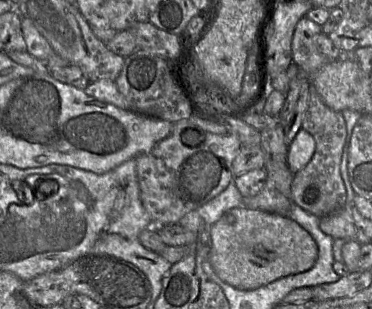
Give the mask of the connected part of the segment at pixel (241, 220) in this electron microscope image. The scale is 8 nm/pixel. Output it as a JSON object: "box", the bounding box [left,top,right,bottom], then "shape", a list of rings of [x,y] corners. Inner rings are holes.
{"box":[208,207,318,290],"shape":[[[237,207],[225,212],[210,227],[210,252],[208,261],[217,276],[238,290],[253,290],[277,279],[299,274],[311,269],[318,258],[318,245],[313,237],[296,221],[287,216]]]}

